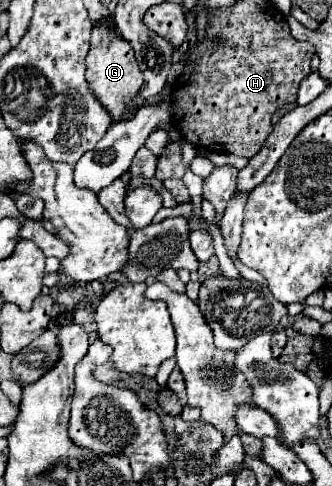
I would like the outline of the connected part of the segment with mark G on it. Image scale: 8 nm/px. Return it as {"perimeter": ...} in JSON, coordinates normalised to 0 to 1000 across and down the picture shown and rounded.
{"perimeter":[[[304,39],[280,51],[274,97],[268,97],[256,134],[262,134],[262,167],[274,175],[274,187],[298,200],[310,220],[334,233],[340,249],[352,249],[401,216],[395,200],[419,191],[431,175],[431,150],[419,146],[395,88],[364,76],[364,68],[352,64],[334,39]]]}

